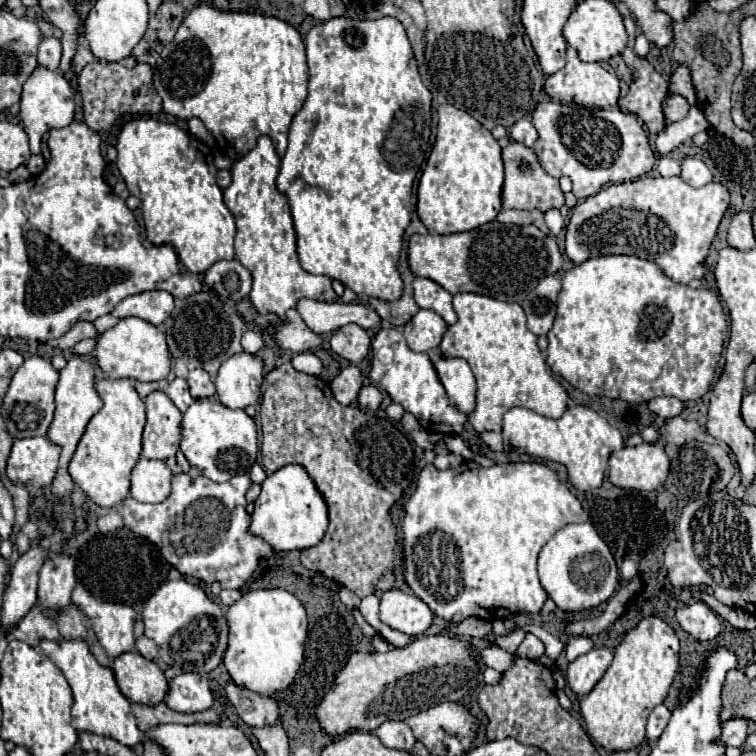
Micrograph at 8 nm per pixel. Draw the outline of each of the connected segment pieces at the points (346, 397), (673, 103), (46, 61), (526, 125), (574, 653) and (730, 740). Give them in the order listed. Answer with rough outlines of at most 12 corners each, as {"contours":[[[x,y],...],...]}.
{"contours":[[[356,365],[342,369],[330,381],[338,403],[350,405],[362,387]],[[676,93],[664,101],[668,123],[680,121],[690,105]],[[58,37],[42,39],[38,65],[58,69],[62,45]],[[528,119],[510,127],[510,139],[532,147],[538,139]],[[572,635],[566,643],[566,659],[574,661],[594,649],[590,637]],[[748,720],[722,723],[720,743],[741,747],[747,738]]]}

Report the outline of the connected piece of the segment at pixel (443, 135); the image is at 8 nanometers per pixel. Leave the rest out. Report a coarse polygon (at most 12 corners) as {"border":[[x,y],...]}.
{"border":[[438,107],[418,183],[432,235],[502,211],[502,147],[472,115]]}

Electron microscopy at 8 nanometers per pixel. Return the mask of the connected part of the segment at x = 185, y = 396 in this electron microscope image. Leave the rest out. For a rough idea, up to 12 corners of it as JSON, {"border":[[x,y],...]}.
{"border":[[174,379],[166,395],[184,413],[194,401],[188,383]]}

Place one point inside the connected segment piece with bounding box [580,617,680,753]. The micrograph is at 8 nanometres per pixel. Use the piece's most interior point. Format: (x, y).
(615, 711)

